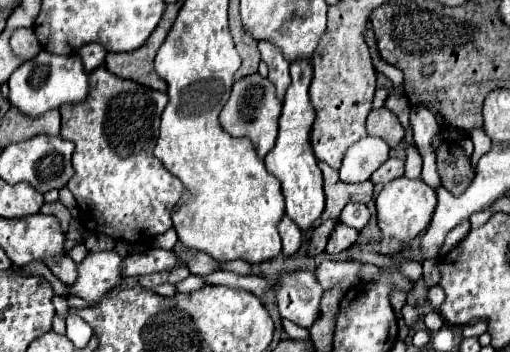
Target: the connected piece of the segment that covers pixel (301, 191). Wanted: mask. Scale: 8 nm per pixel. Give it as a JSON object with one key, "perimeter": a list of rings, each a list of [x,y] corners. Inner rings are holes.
{"perimeter":[[[306,58],[294,60],[290,64],[292,84],[286,92],[280,116],[280,132],[276,146],[266,154],[266,168],[282,182],[282,194],[286,200],[286,214],[302,228],[310,228],[314,220],[320,218],[324,210],[324,190],[322,190],[322,172],[318,168],[318,160],[314,158],[310,146],[310,130],[314,124],[314,108],[310,106],[310,82],[312,82],[312,62]]]}

